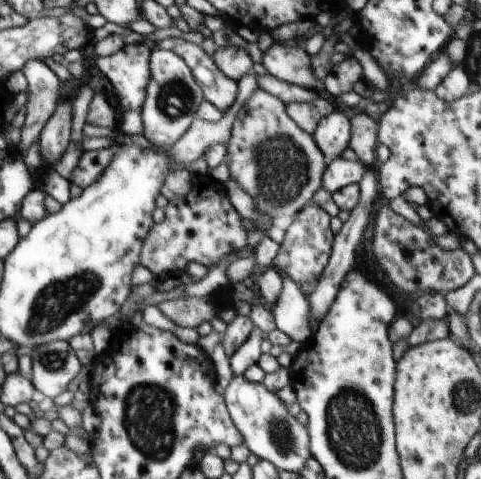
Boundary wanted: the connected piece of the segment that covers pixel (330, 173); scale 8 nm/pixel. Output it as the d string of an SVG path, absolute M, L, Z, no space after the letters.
M343 157L336 158L327 165L322 178L322 187L331 194L345 188L350 184L361 182L365 174L366 165L361 161L345 160Z

